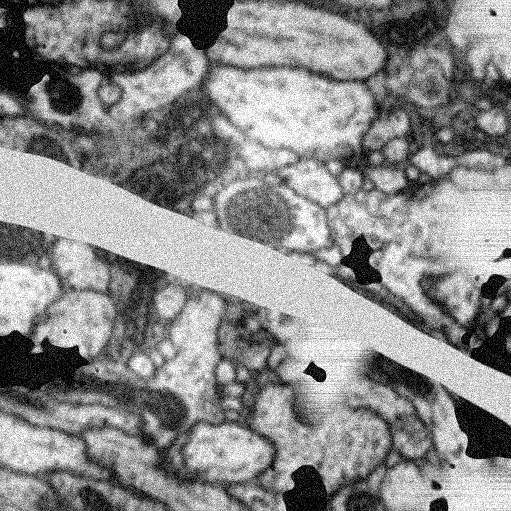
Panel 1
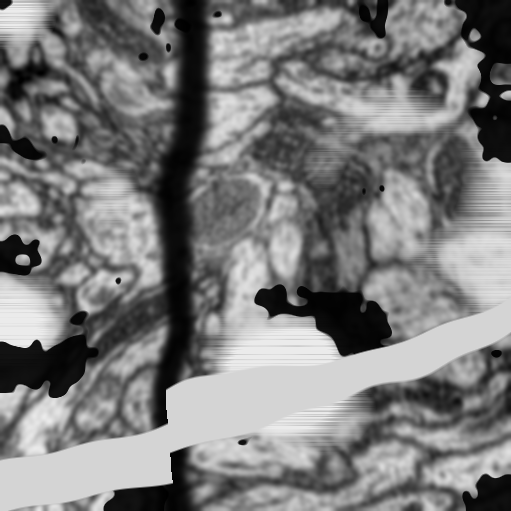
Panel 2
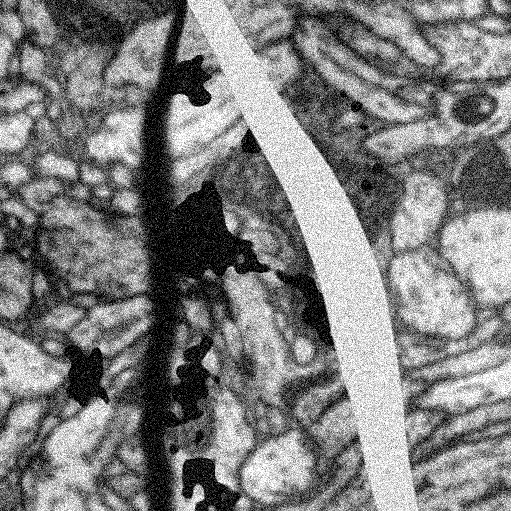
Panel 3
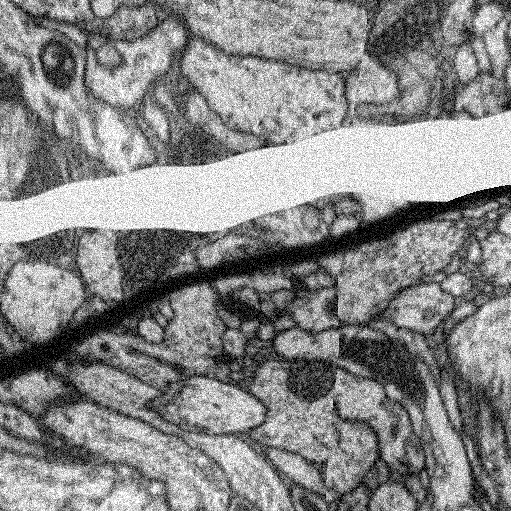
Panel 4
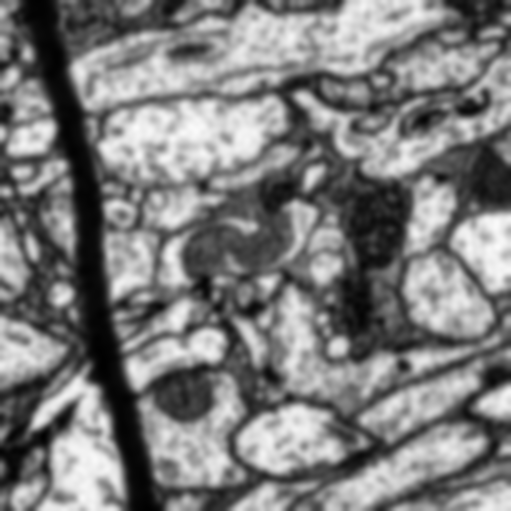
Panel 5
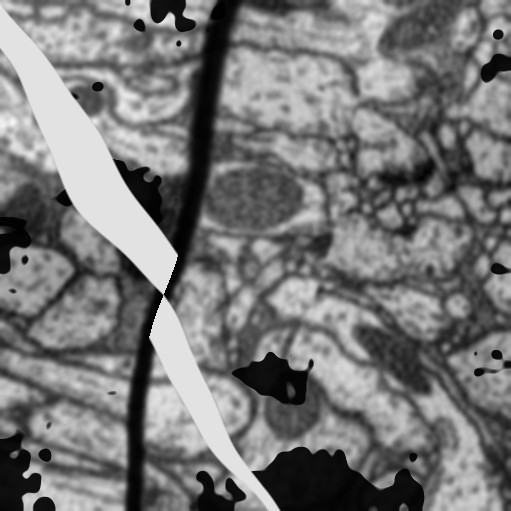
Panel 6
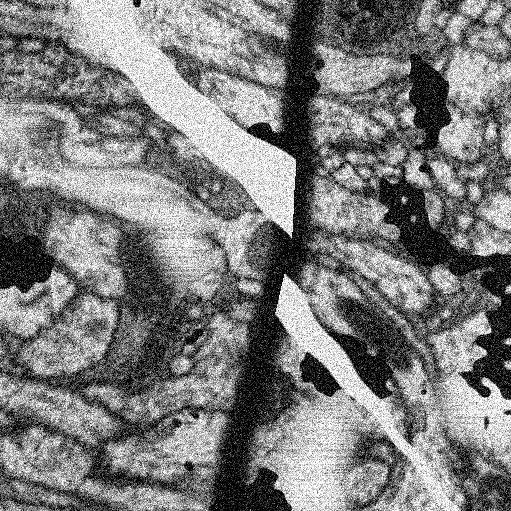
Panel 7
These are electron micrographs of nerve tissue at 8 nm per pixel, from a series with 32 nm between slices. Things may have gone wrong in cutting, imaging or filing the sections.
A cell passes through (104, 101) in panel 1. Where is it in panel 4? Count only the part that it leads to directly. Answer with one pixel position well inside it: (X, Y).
(109, 57)

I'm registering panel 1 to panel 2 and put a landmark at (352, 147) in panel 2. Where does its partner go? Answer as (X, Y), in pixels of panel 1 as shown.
(136, 158)

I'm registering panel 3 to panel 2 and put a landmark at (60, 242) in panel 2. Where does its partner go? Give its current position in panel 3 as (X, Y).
(28, 282)

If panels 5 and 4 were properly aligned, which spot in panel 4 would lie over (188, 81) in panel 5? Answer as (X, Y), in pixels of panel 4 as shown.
(268, 46)

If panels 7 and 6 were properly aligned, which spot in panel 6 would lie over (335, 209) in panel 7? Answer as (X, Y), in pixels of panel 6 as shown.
(372, 253)

